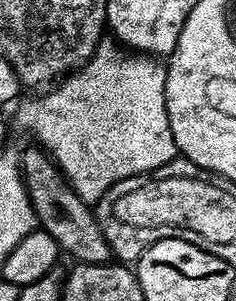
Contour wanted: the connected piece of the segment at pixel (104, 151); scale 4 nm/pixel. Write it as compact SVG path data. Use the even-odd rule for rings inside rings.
M104 39L91 59L67 74L53 93L37 101L21 100L16 121L52 156L72 190L83 201L95 203L114 183L177 160L166 111L167 78L167 68L155 56L127 51L115 40Z

